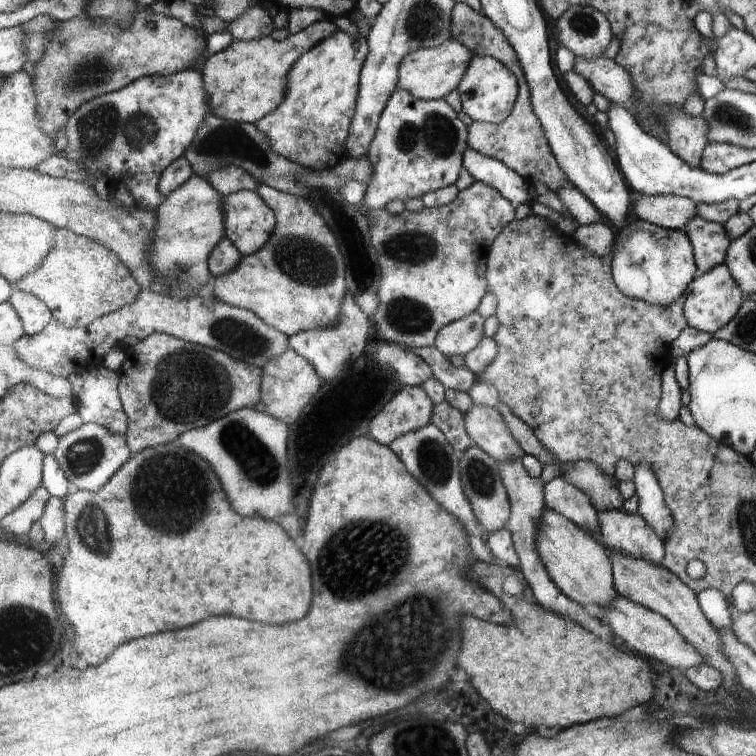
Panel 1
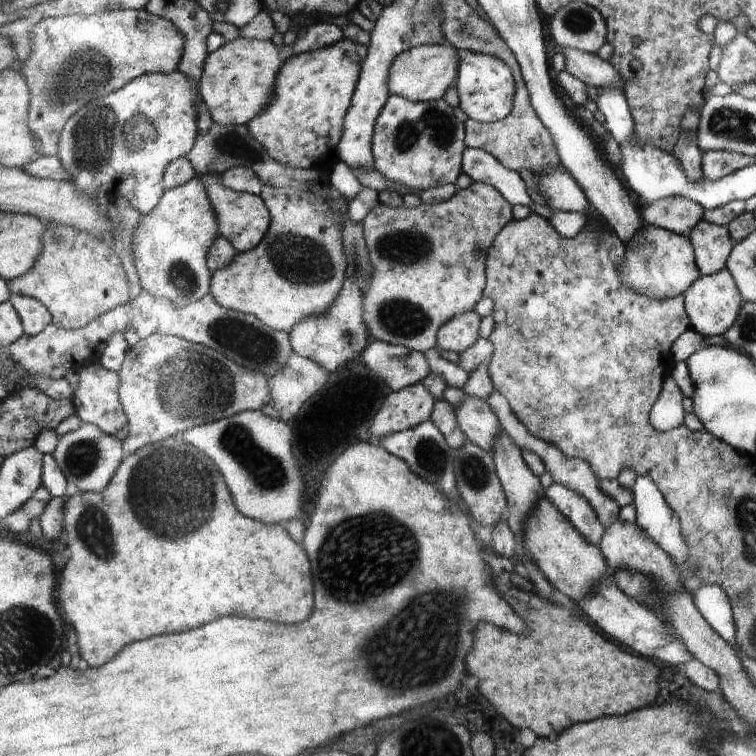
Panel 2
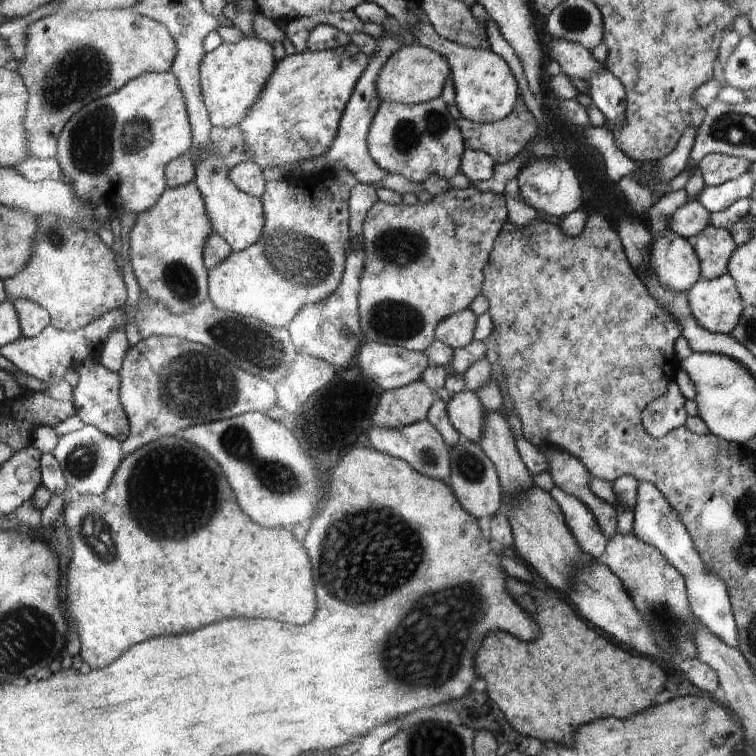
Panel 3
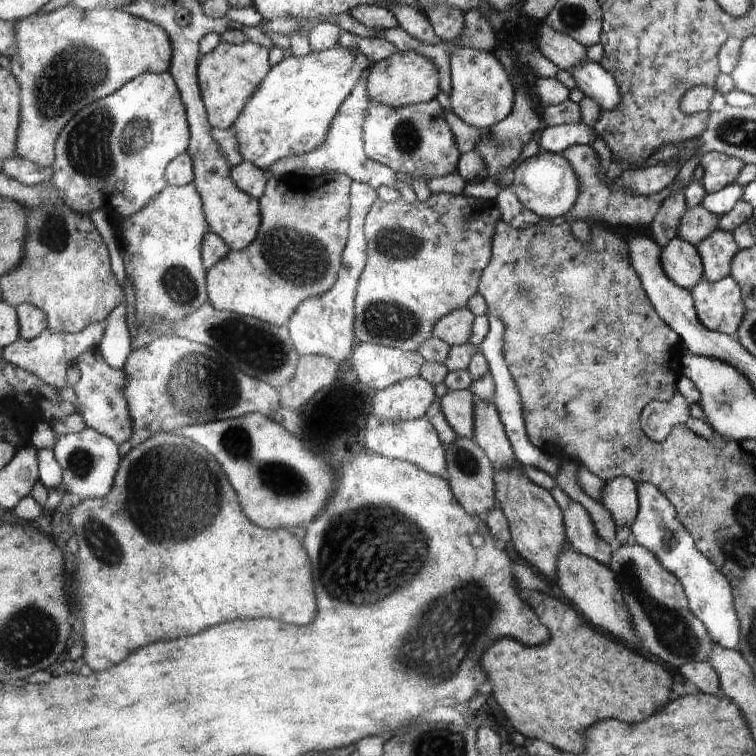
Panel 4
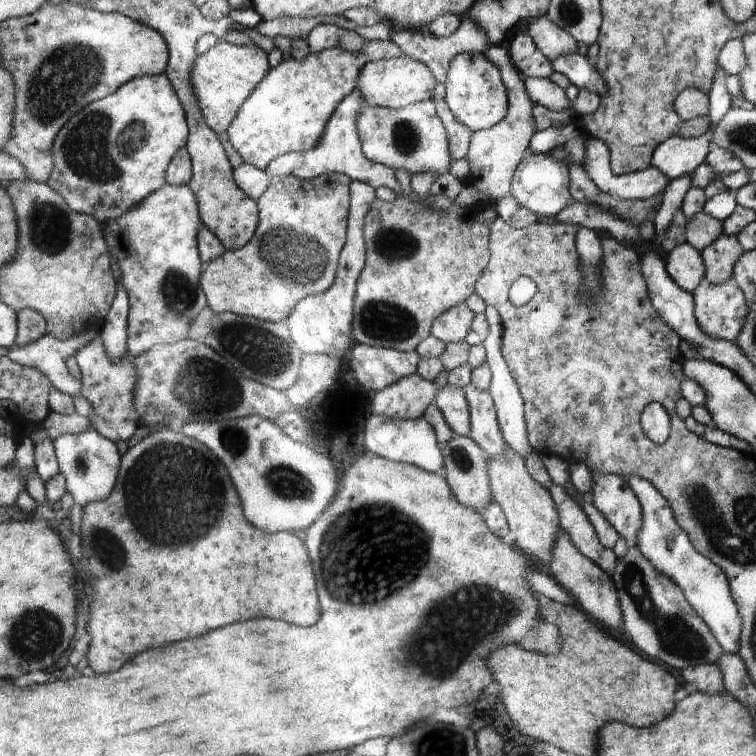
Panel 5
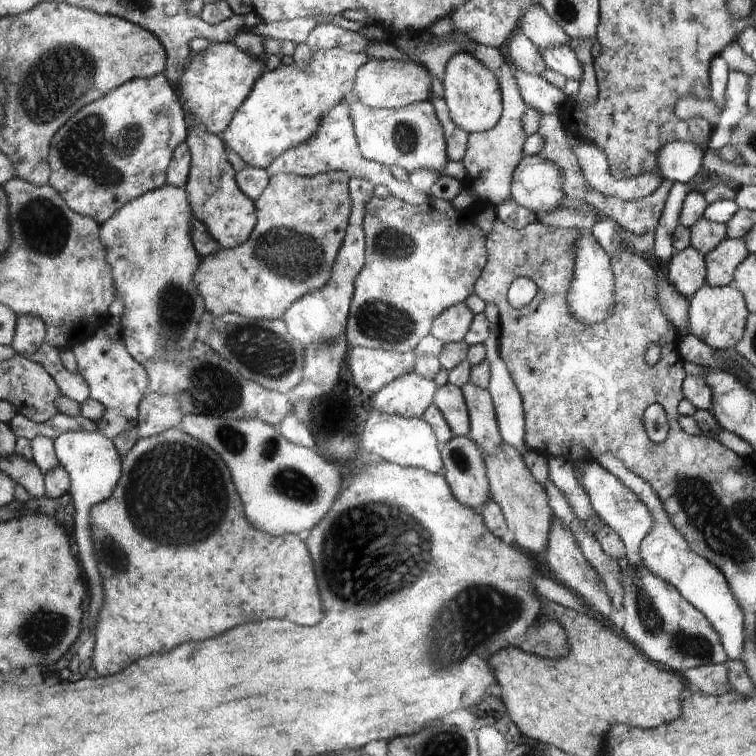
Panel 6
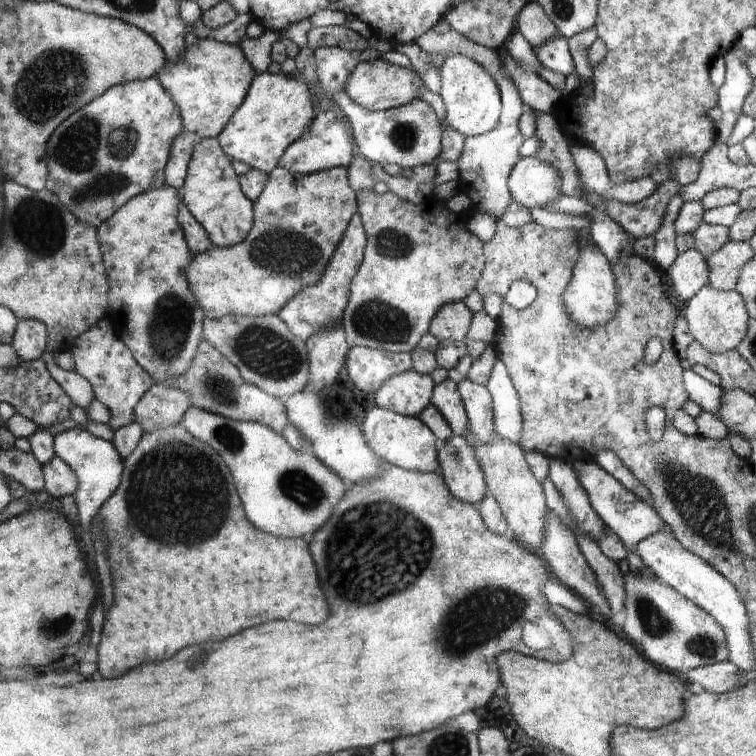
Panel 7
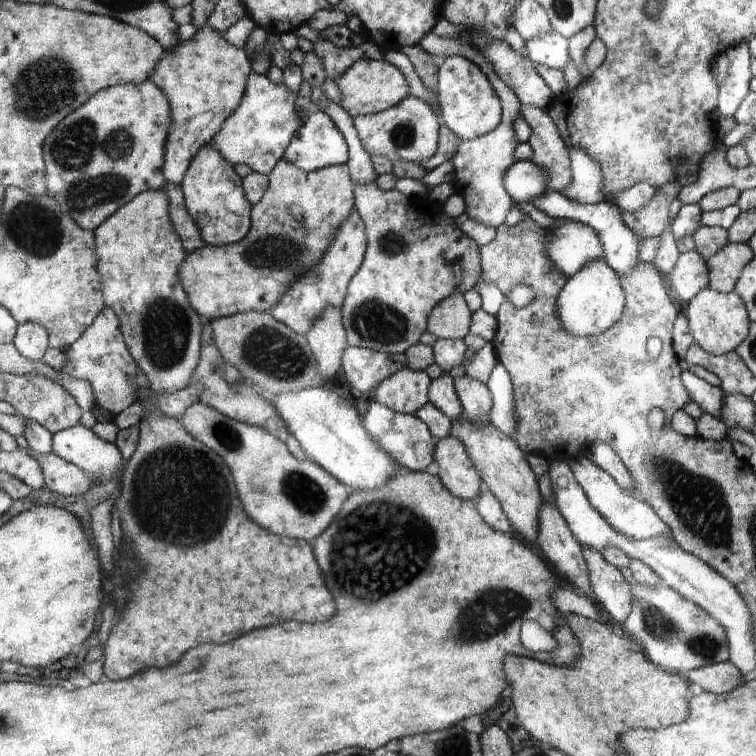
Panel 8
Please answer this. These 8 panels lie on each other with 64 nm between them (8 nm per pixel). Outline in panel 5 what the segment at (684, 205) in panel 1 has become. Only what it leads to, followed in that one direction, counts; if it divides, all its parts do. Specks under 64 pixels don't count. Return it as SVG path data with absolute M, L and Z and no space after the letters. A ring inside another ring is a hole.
M703 210L687 220L686 241L699 252L712 245L723 232L723 222Z

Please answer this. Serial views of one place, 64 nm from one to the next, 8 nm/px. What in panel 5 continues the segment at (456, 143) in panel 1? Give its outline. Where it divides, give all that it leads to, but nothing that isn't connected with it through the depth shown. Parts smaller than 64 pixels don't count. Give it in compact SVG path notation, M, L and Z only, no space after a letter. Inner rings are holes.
M434 99L407 105L405 109L390 109L363 102L357 130L360 132L366 159L388 166L394 171L406 170L410 175L420 174L436 178L450 171L454 161L449 134L437 114Z

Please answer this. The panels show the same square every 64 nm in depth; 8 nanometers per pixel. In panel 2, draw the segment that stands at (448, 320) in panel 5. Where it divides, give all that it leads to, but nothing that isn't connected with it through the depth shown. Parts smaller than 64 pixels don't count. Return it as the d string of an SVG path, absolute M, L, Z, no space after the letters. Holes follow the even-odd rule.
M469 311L440 328L437 334L437 348L460 355L468 351L478 340L481 330L481 316Z

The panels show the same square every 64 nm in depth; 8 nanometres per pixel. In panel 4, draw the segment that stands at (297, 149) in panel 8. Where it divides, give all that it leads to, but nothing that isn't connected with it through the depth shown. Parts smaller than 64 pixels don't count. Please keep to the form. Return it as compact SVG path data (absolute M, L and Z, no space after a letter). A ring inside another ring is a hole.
M361 78L340 106L338 115L330 126L328 139L321 149L314 150L313 153L282 159L270 168L268 174L279 179L288 179L290 176L308 179L325 172L332 172L348 176L355 182L368 184L376 190L383 185L396 188L398 184L396 184L395 173L389 167L373 162L365 151L364 125L368 118L370 104L373 103L369 98L368 87L365 80Z

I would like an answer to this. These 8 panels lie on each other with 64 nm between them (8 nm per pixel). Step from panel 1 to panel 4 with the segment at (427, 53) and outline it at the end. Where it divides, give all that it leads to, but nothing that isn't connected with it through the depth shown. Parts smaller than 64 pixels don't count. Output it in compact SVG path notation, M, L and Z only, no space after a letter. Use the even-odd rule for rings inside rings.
M396 50L389 58L370 64L365 71L365 78L362 79L366 82L373 104L379 103L393 108L432 101L440 91L440 71L425 55L415 51Z

